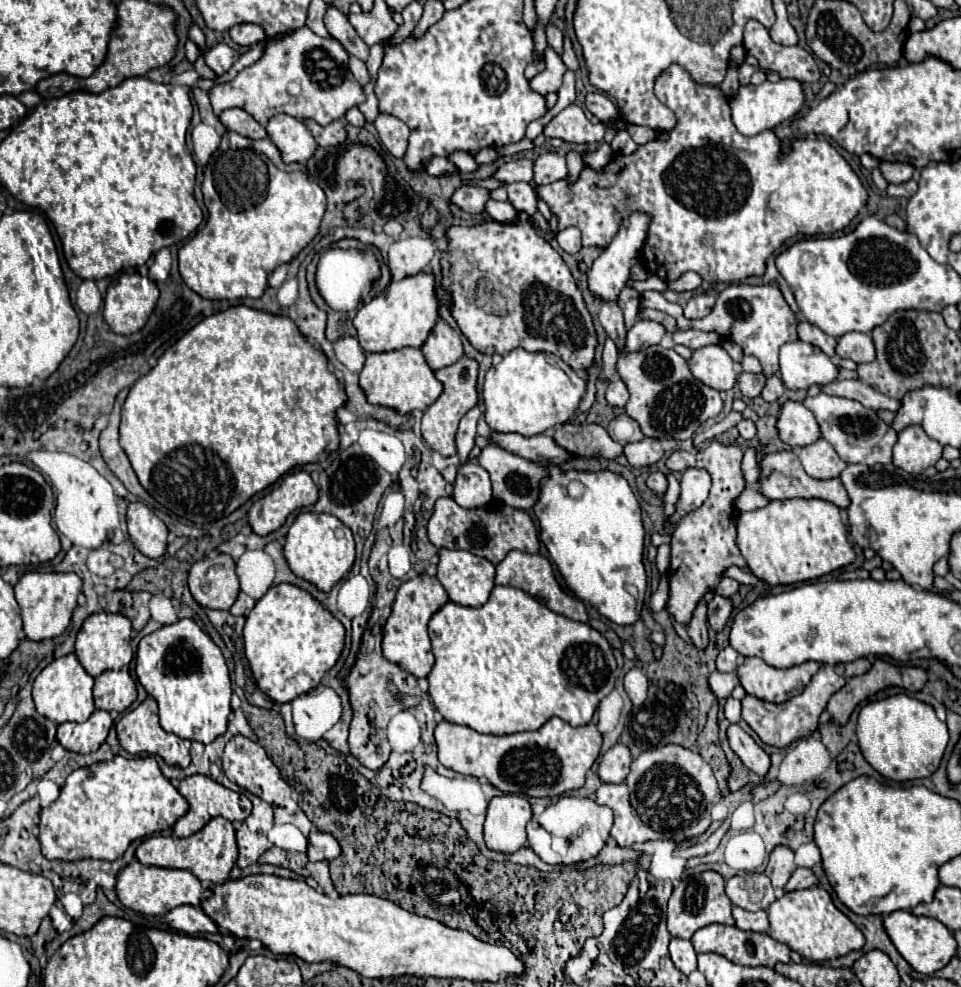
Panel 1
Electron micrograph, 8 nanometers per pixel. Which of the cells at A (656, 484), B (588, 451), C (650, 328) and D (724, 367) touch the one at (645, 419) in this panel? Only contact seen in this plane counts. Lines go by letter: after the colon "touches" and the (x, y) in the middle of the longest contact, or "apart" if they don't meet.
A: apart
B: apart
C: touches (638, 351)
D: touches (700, 380)

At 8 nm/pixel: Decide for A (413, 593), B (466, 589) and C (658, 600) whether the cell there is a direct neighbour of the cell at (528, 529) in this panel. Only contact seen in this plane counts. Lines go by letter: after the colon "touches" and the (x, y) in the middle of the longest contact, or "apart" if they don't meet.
A: apart
B: touches (469, 552)
C: apart

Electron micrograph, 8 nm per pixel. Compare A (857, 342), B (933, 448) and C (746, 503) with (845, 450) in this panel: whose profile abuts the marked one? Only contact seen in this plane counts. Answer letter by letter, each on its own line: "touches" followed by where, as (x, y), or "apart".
A: apart
B: touches (892, 447)
C: apart

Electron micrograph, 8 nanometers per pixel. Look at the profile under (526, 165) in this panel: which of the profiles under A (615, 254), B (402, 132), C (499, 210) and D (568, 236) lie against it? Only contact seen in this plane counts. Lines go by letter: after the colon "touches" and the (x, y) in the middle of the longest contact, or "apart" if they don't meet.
A: apart
B: apart
C: apart
D: apart

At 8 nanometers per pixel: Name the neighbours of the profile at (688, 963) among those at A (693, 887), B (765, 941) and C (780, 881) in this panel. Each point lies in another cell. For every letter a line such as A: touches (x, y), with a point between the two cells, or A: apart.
A: touches (681, 938)
B: touches (693, 947)
C: apart

